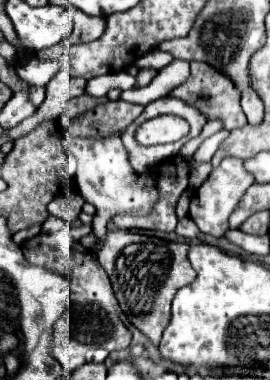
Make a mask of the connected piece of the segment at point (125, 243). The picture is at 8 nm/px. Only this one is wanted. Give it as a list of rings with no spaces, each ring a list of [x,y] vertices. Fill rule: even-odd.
[[[112,230],[106,234],[102,250],[96,254],[98,262],[108,272],[120,308],[156,346],[160,344],[162,332],[170,320],[170,300],[182,286],[196,278],[194,268],[188,264],[186,250],[188,244],[182,242],[168,242],[130,230]]]

